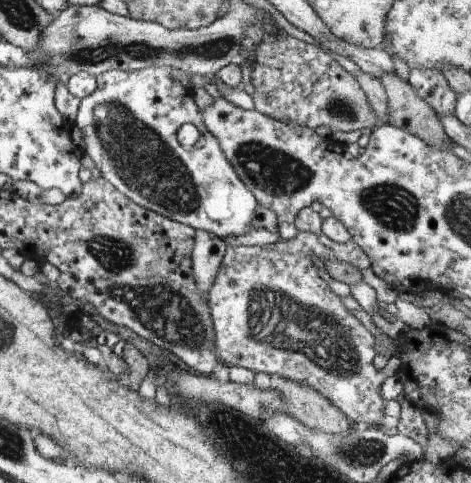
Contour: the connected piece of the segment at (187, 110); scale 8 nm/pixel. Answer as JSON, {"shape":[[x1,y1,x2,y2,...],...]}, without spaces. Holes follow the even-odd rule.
{"shape":[[153,66,125,72,115,69,99,74,96,77,97,87,89,96,85,96,85,98,81,100,79,111,77,112,76,127,83,133,86,154,89,155,91,160,95,163,96,168,101,172,102,177,105,178,107,182,113,184,113,187,117,188,118,192,121,192,121,194,133,200,134,204,140,205,142,208,147,208,170,220,192,227,195,230,209,232,221,239,225,238,225,236,239,237,241,234,248,234,253,231,253,224,251,224,251,222,253,222,253,218,255,218,255,210,257,210,258,206,257,200,253,197,249,188,243,185,243,182,241,182,239,176,237,176,235,170,233,170,233,166,229,163,229,160,227,160,227,156,221,151,221,146,219,146,217,138,207,130,201,109,195,104,193,91,184,88,179,81,171,78,171,76,169,76,171,70,172,69,167,66],[184,124,193,124,201,133,200,140,194,146,181,146,179,140,177,140,179,129]]}

